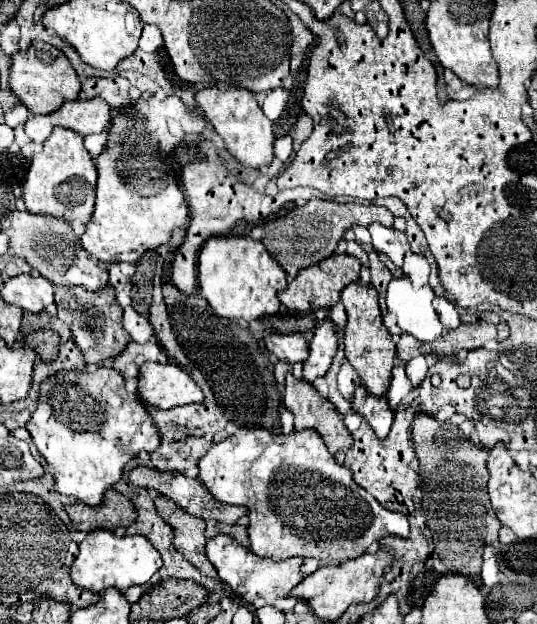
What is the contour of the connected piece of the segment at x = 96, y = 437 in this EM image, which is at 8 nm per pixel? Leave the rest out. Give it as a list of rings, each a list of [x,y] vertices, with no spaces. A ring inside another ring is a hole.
[[[103,366],[93,372],[61,370],[43,380],[39,404],[27,422],[27,430],[53,470],[53,488],[89,506],[103,502],[105,490],[121,478],[131,458],[141,450],[155,452],[159,446],[159,430],[145,404],[135,392],[125,390],[119,372]]]

